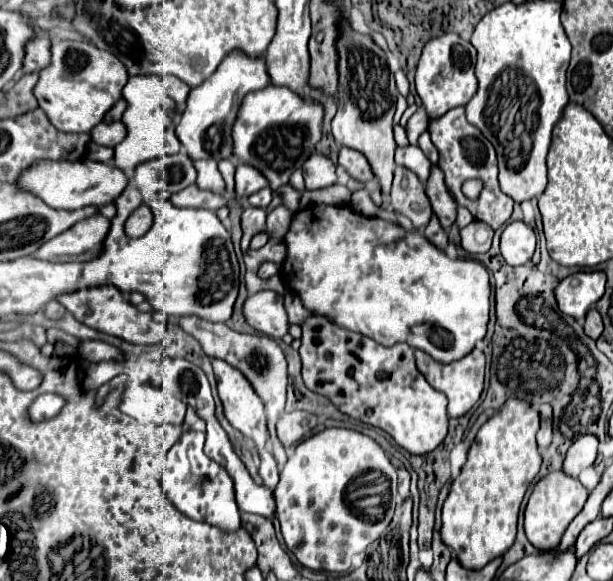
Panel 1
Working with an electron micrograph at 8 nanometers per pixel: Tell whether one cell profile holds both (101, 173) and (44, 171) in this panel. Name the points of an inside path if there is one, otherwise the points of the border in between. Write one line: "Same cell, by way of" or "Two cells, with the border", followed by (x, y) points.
Same cell, by way of (72, 181)

